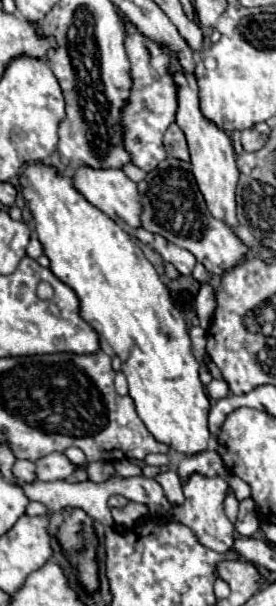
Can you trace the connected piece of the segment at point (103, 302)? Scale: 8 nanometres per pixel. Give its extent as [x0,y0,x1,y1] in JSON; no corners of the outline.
[21,162,211,456]

